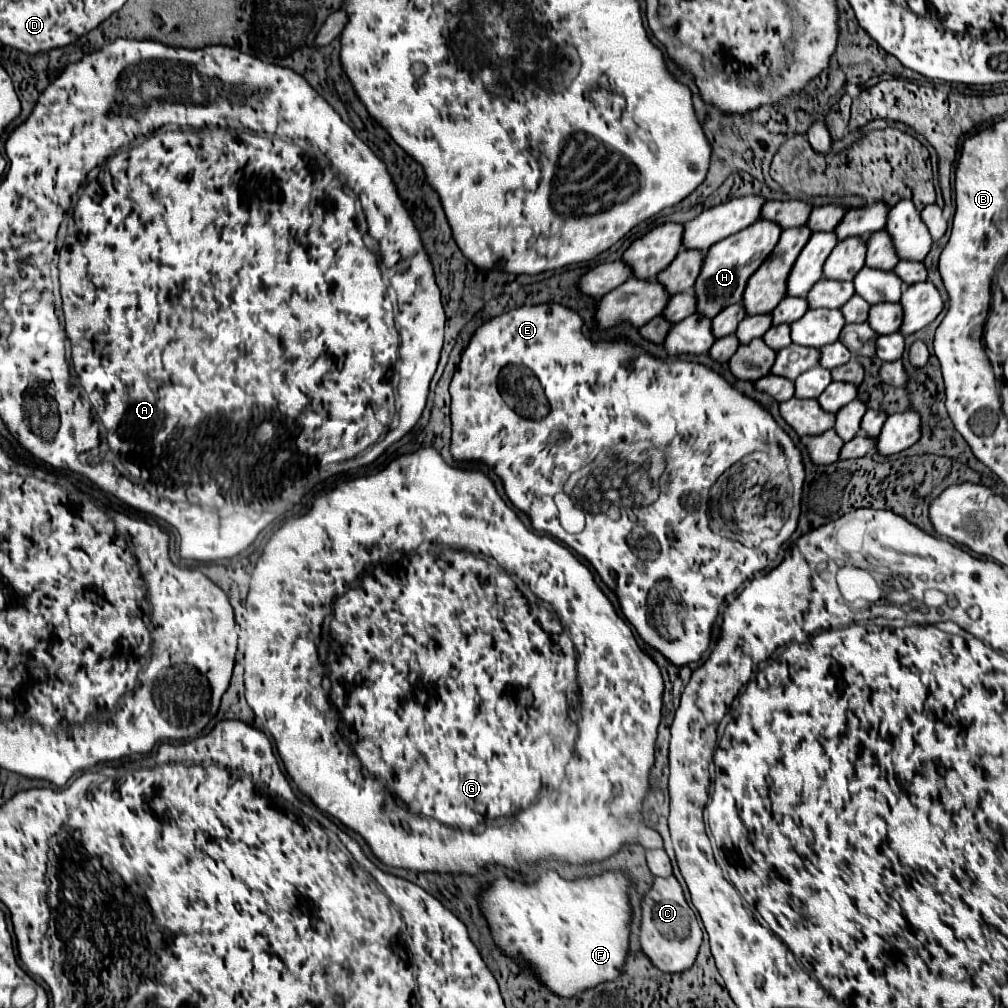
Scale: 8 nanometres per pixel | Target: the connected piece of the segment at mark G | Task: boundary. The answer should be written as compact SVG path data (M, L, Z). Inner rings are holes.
M421 448L421 450L417 450L417 452L413 452L413 454L405 454L405 456L399 456L399 458L395 458L395 460L393 460L393 462L391 462L391 464L389 464L389 466L387 466L387 468L385 468L385 470L381 470L381 472L379 472L379 474L373 474L373 475L364 475L364 476L359 476L359 477L357 477L357 478L355 478L355 480L351 480L351 479L349 479L349 480L342 480L342 481L340 481L340 482L339 482L339 483L338 483L338 484L337 484L337 485L336 485L336 487L335 487L335 490L331 490L331 492L327 492L327 494L323 494L323 496L319 496L319 498L317 498L317 500L315 500L315 504L313 504L313 508L311 508L311 510L309 510L309 512L307 512L307 514L305 514L305 516L301 516L301 518L297 518L297 520L289 520L289 522L285 522L285 524L283 524L283 526L281 526L281 528L279 528L279 530L277 530L277 532L275 532L275 534L273 534L273 536L271 536L271 540L269 540L269 542L267 542L267 546L265 546L265 550L263 550L263 554L261 554L261 558L259 558L259 562L257 562L257 566L255 566L255 570L253 570L253 576L251 576L251 588L249 588L249 596L247 596L247 606L245 606L245 608L247 608L247 614L245 614L245 658L243 658L243 664L245 664L245 696L247 696L247 704L249 704L249 706L251 706L251 708L253 708L253 712L255 712L255 716L257 716L257 718L259 718L259 720L261 720L261 722L263 722L263 726L264 726L264 727L265 727L265 728L264 728L264 732L265 732L265 733L266 733L266 734L267 734L267 733L268 733L268 734L269 734L269 736L272 736L272 737L273 737L273 741L274 741L274 743L275 743L275 746L277 746L277 752L279 752L279 756L281 756L281 760L283 760L283 764L285 764L285 770L287 770L287 774L289 774L289 776L291 776L291 778L293 778L293 782L295 782L295 784L297 784L297 786L299 786L299 790L301 790L301 792L305 792L305 794L307 794L307 796L309 796L309 798L311 798L311 800L313 800L313 802L315 802L315 806L317 806L317 808L321 808L321 810L323 810L323 812L327 812L327 814L331 814L331 816L335 816L335 818L337 818L337 820L339 820L339 822L341 822L341 824L345 824L345 826L347 826L347 828L351 828L351 830L355 830L355 832L359 832L359 834L361 834L361 836L363 836L363 838L365 838L365 840L367 840L367 842L369 842L369 846L371 846L371 850L373 850L373 854L375 854L375 856L377 856L377 858L379 858L379 860L381 860L381 862L383 862L383 864L389 864L389 866L401 866L401 868L407 868L407 870L421 870L421 872L465 872L465 874L477 874L477 872L479 872L479 870L481 870L481 868L483 868L483 866L485 866L485 864L489 864L489 866L495 866L495 864L497 864L497 866L507 866L507 868L513 868L513 870L521 870L521 868L523 868L523 866L525 866L525 864L531 864L531 862L547 862L547 860L553 860L553 858L555 858L555 860L565 860L565 862L573 862L573 864L579 864L579 862L589 862L589 860L603 860L603 858L607 858L607 856L611 856L611 854L615 854L615 852L617 852L617 850L619 850L619 848L621 848L621 844L625 844L625 842L641 842L641 844L643 844L643 846L645 846L645 848L663 848L663 838L661 838L661 836L659 836L659 832L657 832L657 830L651 830L651 828L641 828L641 826L639 826L639 822L637 822L637 820L633 820L633 810L635 810L635 808L639 808L639 804L641 804L641 800L643 800L643 798L645 798L645 794L647 794L647 774L649 774L649 768L651 768L651 762L653 762L653 746L655 746L655 738L657 738L657 726L659 726L659 720L661 720L661 696L663 696L663 680L661 680L661 672L659 672L659 668L657 668L657 664L655 664L655 662L653 662L653 660L651 660L651 658L649 658L649 656L647 656L647 654L645 654L645 652L641 652L641 648L639 648L639 646L637 646L637 642L635 642L635 638L633 638L633 632L631 632L631 628L629 628L629 626L627 626L627 624L625 624L625 620L623 620L623 618L621 618L621 616L619 616L619 614L617 614L617 612L615 612L615 608L613 608L613 604L611 604L611 602L609 602L609 598L607 598L607 596L605 596L605 594L603 594L603 592L601 592L601 590L599 590L599 586L597 586L597 584L595 584L595 580L593 580L593 576L591 576L591 572L589 572L589 568L587 568L587 566L585 566L585 564L581 564L581 562L579 562L579 560L577 560L577 558L575 558L575 554L573 554L573 552L571 552L571 550L569 550L569 548L567 548L567 546L563 546L563 542L559 542L559 540L555 540L555 538L551 538L551 536L543 536L543 534L535 534L535 532L531 532L531 530L527 530L527 528L525 528L525 524L523 524L523 522L521 522L521 520L519 520L519 518L517 518L517 514L515 514L515 512L513 512L513 510L511 510L511 508L509 508L509 506L507 506L507 504L505 504L505 502L503 502L503 498L501 498L501 496L499 496L499 494L497 494L497 490L495 490L495 484L493 484L493 482L491 482L491 480L489 480L489 478L487 478L487 476L485 476L485 474L483 474L483 472L479 472L479 470L457 470L457 468L451 468L451 466L447 466L447 464L445 464L445 462L443 462L443 458L441 458L441 454L439 454L439 452L437 452L437 450L435 450L435 448ZM423 542L431 542L431 544L445 544L445 546L443 546L443 548L445 548L445 550L443 550L443 552L427 552L427 550L417 550L417 548L419 548L419 546L421 546L421 544L423 544ZM457 550L459 550L459 552L489 552L489 558L491 558L491 560L495 560L495 562L497 562L497 564L499 564L499 566L501 566L501 568L503 568L503 570L499 570L499 566L491 566L491 562L489 562L489 560L485 560L485 558L475 558L475 554L459 554L459 552L457 552ZM333 600L335 600L335 604L337 604L337 600L349 600L349 622L347 622L347 620L343 620L343 624L337 624L337 630L333 630L333 640L335 640L335 642L337 642L337 644L339 644L339 646L341 646L341 656L339 656L339 658L337 658L337 656L335 656L335 654L331 654L331 656L329 656L329 662L327 662L327 666L325 666L325 670L327 670L327 674L329 674L329 676L331 676L331 680L335 680L335 690L333 690L333 692L335 692L335 704L333 704L333 700L331 700L331 698L329 698L329 694L327 694L327 692L325 692L325 688L321 688L321 676L323 676L323 670L321 670L321 660L319 660L319 658L317 658L317 654L319 654L319 652L317 652L317 648L319 648L319 642L321 642L321 622L323 622L323 620L325 620L325 616L329 616L329 614L331 614L331 604L333 604ZM547 606L549 606L549 608L551 608L551 610L553 610L553 612L555 612L555 614L557 614L557 618L559 618L559 620L561 620L561 622L559 622L559 620L557 620L557 618L553 618L553 616L551 616L551 610L547 610ZM575 678L577 678L577 682L579 682L579 690L581 690L581 718L579 718L579 736L577 736L577 728L575 728L575 714L577 714L577 710L573 710L573 712L571 712L571 702L575 702L575 700L577 700L577 682L575 682ZM339 716L341 716L341 718L343 718L343 722L345 722L345 726L347 726L347 730L349 730L349 732L347 732L347 740L349 740L349 744L351 744L351 746L349 746L349 744L347 744L347 742L345 742L345 740L343 740L343 736L341 736L341 734L339 734L339 730L337 730L337 728L339 728L339 722L341 722L341 718L339 718ZM381 782L383 782L383 784L385 784L385 786L387 786L387 788L391 788L391 790L395 790L395 794L397 794L397 796L399 796L399 798L401 798L401 800L403 800L403 802L405 802L405 804L407 804L407 806L411 806L411 810L415 810L415 812L417 812L417 814L419 814L419 816L417 816L417 814L413 814L413 812L411 812L411 810L407 810L407 808L405 808L405 806L403 806L403 802L401 802L401 800L399 800L399 798L397 798L397 796L393 796L393 794L391 794L391 792L389 792L389 790L385 790L385 788L383 788L383 786L381 786ZM543 786L549 786L549 788L557 788L557 790L553 790L553 796L551 796L551 798L539 798L539 800L537 800L537 796L539 796L539 794L541 794L541 788L543 788Z

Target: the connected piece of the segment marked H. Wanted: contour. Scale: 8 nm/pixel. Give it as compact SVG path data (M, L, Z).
M759 220L749 228L743 228L741 232L717 242L711 246L705 254L703 270L697 278L695 284L695 294L697 294L697 312L705 314L707 318L715 318L725 306L737 304L743 300L743 290L747 286L747 280L753 276L753 272L771 256L775 250L779 236L781 236L781 226L769 220Z

